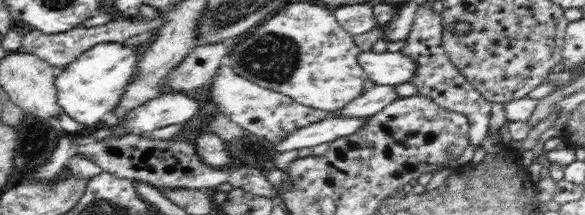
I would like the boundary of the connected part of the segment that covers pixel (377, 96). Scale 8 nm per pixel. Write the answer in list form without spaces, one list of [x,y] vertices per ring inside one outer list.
[[[375,85],[367,92],[347,103],[342,109],[328,112],[327,117],[341,117],[342,119],[364,119],[378,113],[385,105],[397,97],[393,86]]]

